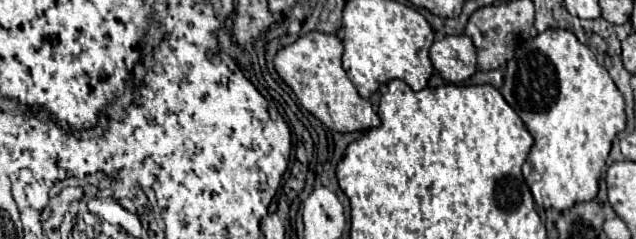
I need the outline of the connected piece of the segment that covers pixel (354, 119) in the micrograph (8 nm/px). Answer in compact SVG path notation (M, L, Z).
M309 32L293 44L279 48L273 58L273 64L283 82L295 92L303 108L309 110L315 118L319 118L329 130L357 132L377 128L381 120L373 112L371 102L357 94L355 84L347 78L345 70L341 68L341 56L343 42L337 38L337 34Z

